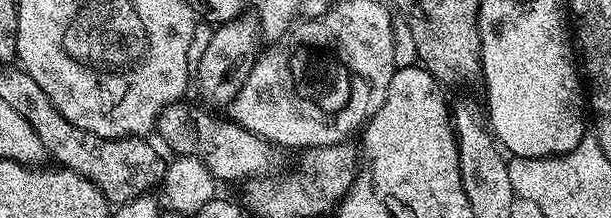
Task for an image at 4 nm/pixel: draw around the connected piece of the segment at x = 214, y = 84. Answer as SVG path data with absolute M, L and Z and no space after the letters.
M257 20L221 22L213 30L208 47L201 56L196 72L196 85L198 81L198 93L210 105L225 110L234 102L236 95L241 91L242 84L250 78L250 72L260 52L258 37L260 38L260 26Z

